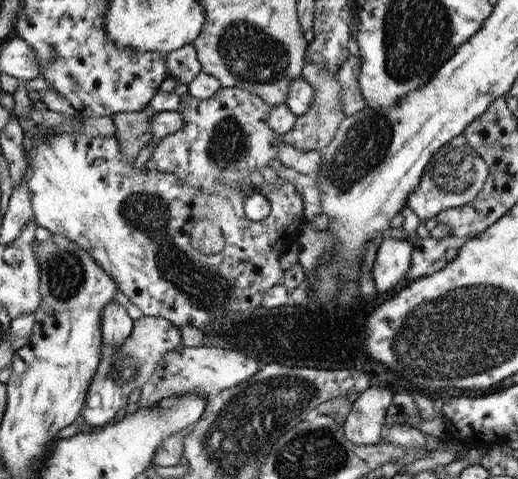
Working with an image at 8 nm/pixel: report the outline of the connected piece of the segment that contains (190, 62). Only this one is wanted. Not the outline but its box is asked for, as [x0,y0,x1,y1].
[164,45,200,85]

